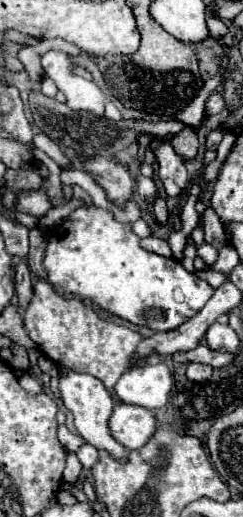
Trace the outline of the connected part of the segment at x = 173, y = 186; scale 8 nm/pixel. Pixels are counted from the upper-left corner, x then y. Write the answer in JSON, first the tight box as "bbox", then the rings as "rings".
{"bbox":[149,133,189,197],"rings":[[[167,133],[163,139],[153,137],[149,145],[157,157],[157,163],[159,163],[157,173],[159,173],[163,187],[165,187],[165,193],[169,197],[177,197],[189,185],[189,175],[185,169],[185,161],[171,147],[171,139],[173,139],[173,135]]]}

